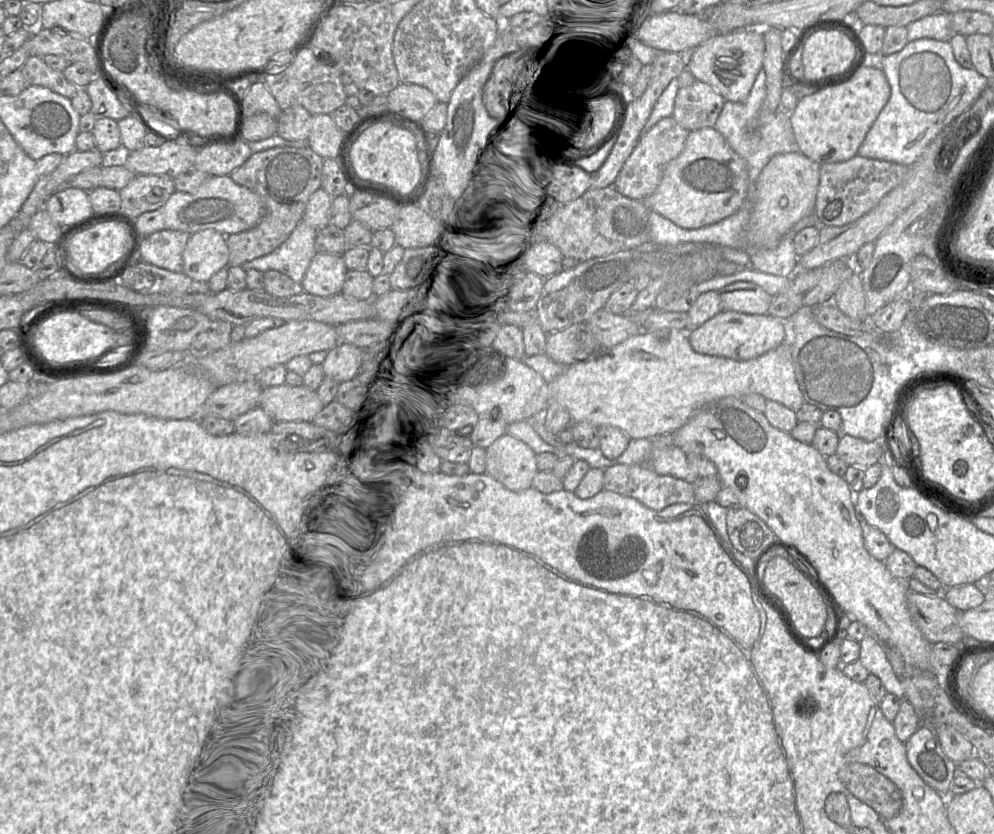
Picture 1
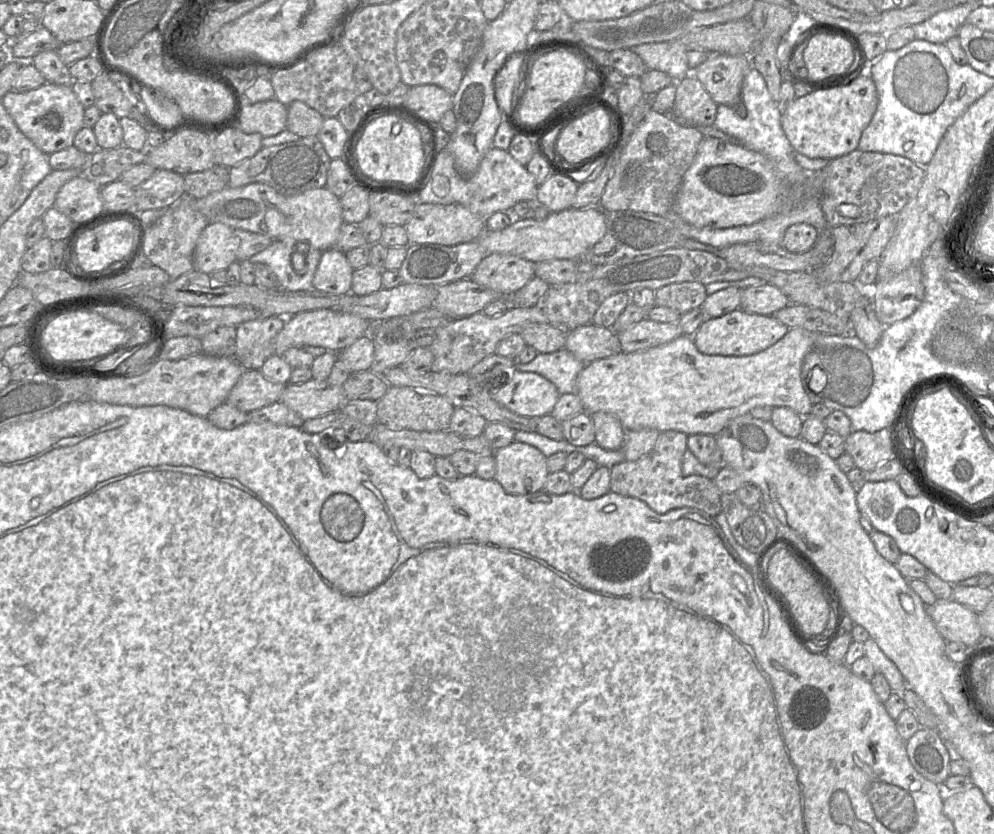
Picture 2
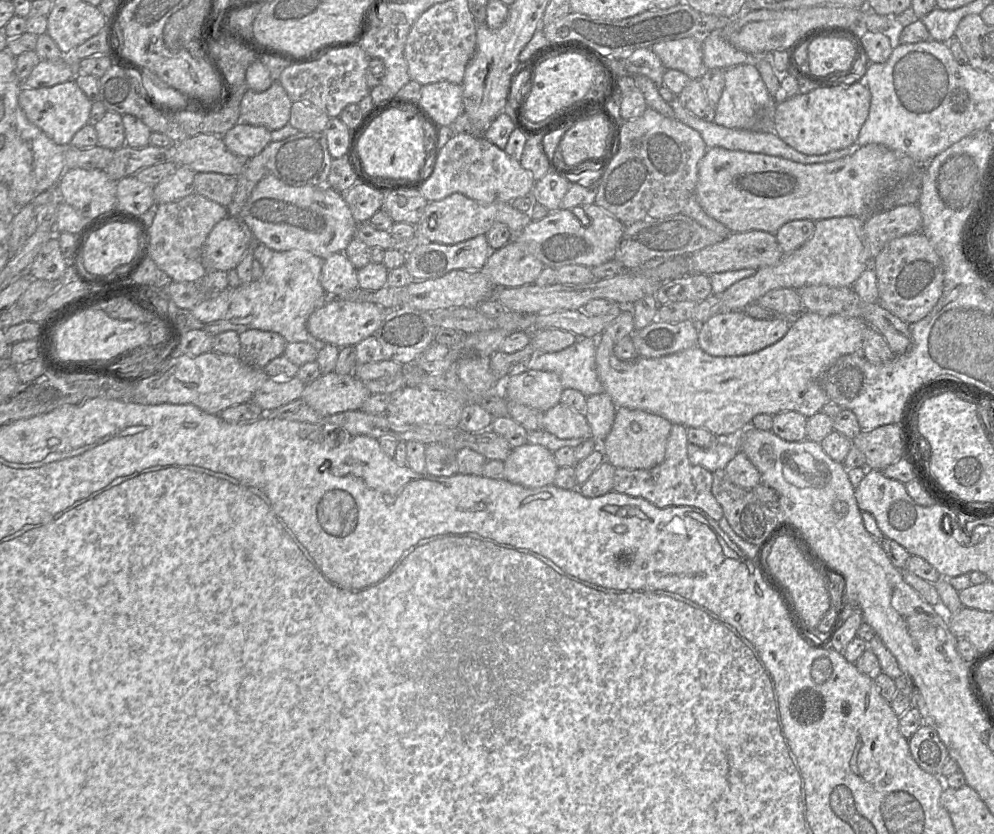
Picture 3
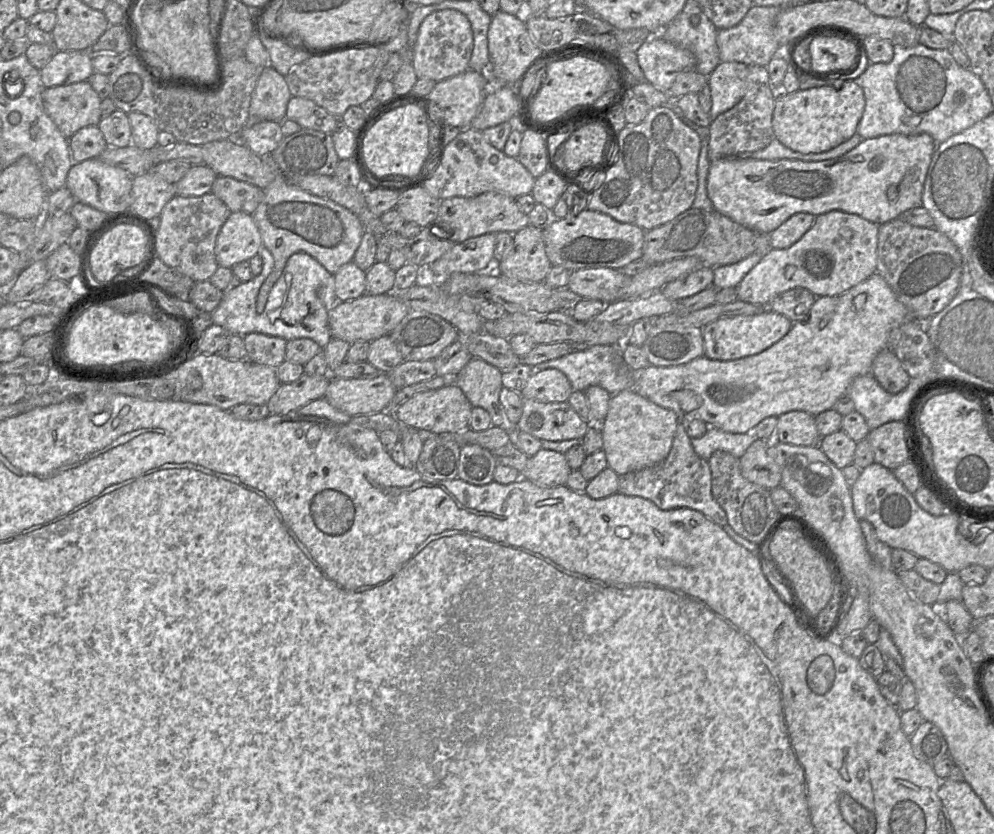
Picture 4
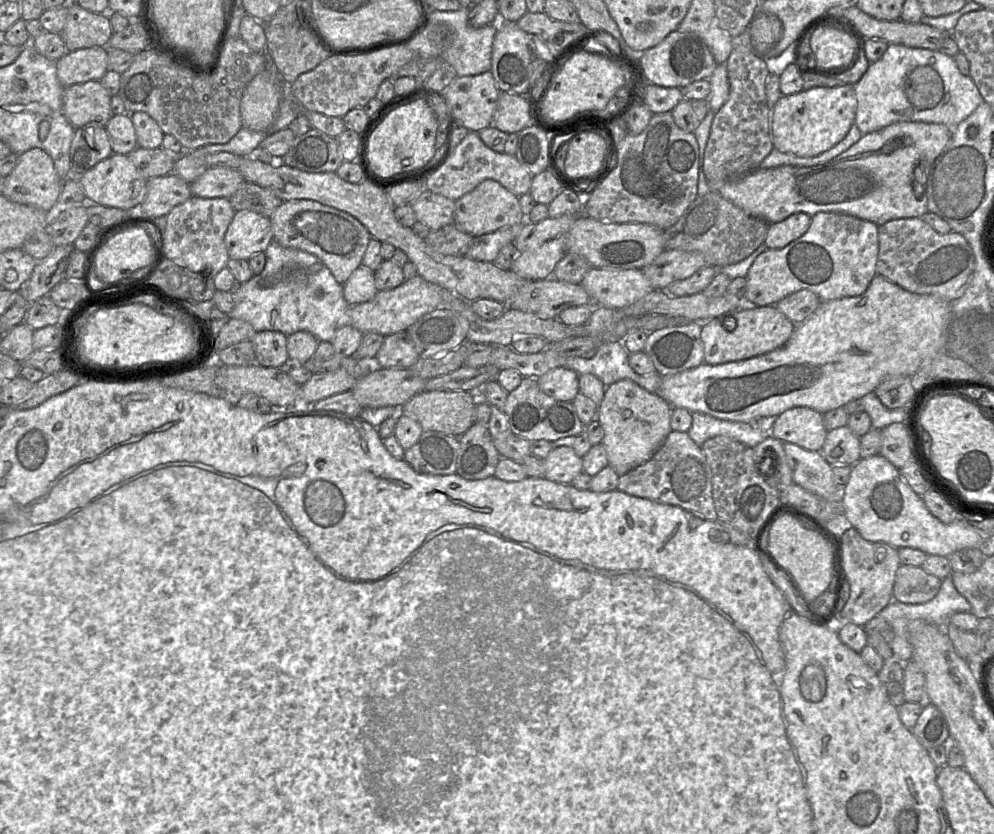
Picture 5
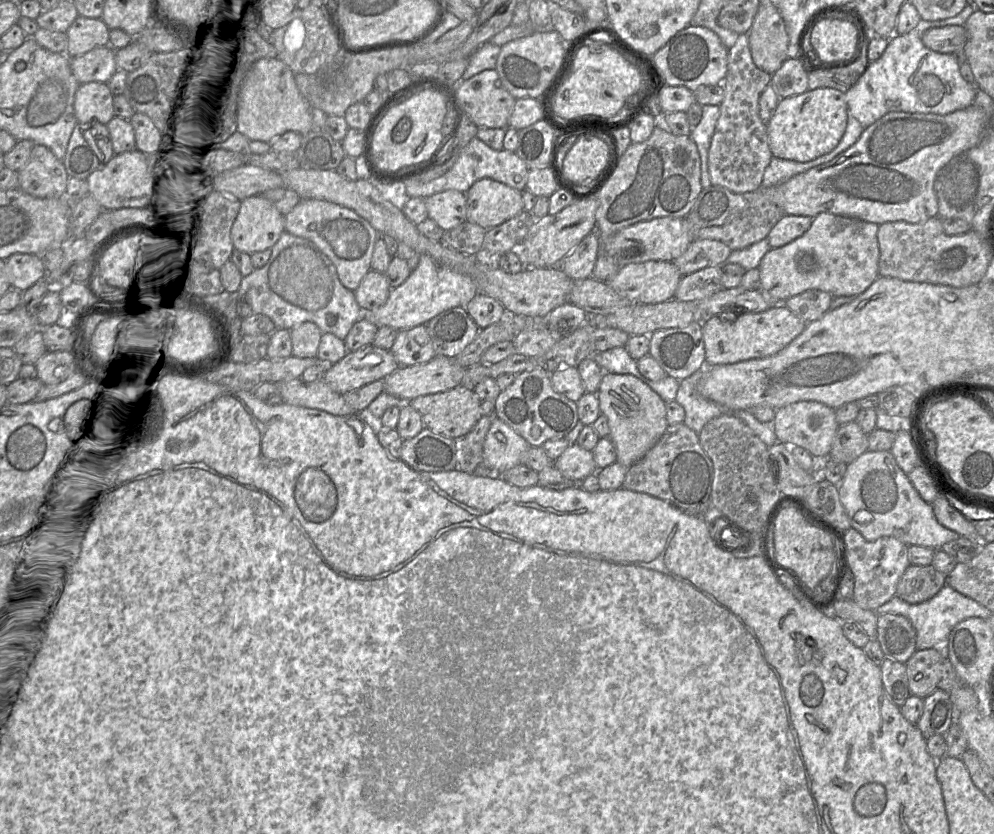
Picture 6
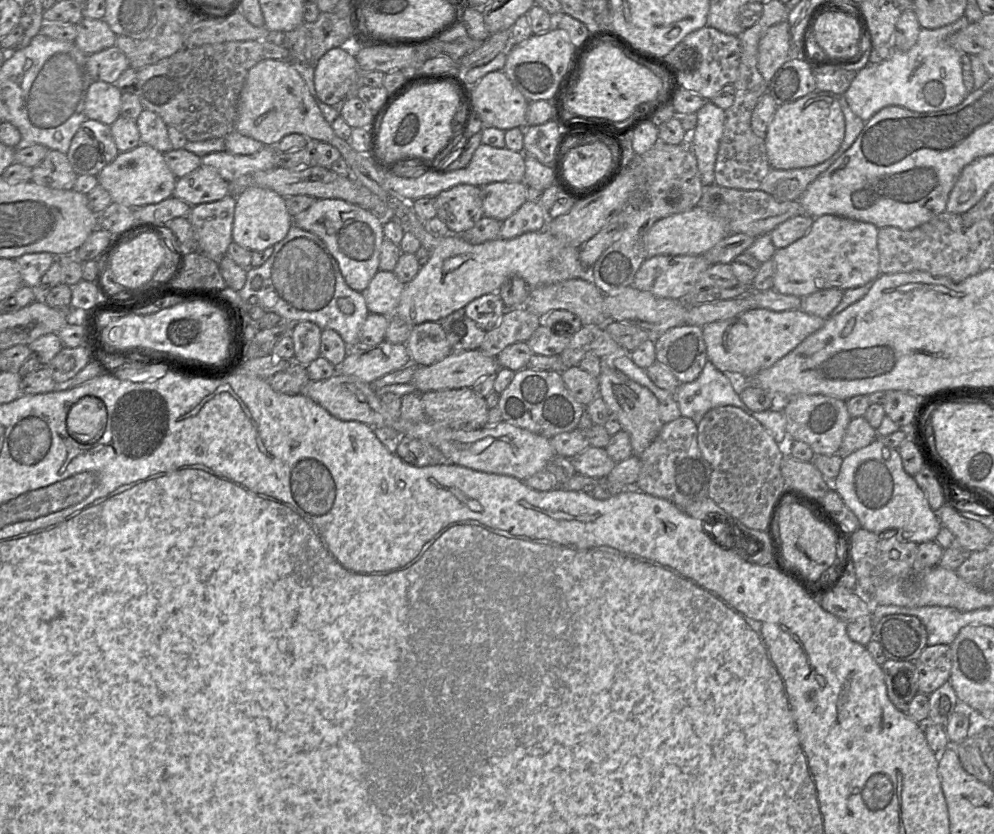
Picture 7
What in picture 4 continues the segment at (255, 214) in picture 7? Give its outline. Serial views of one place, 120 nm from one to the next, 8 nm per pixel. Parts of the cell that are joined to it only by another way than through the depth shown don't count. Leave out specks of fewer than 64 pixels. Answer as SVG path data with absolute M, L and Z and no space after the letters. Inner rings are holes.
M231 212L216 238L216 261L221 267L232 268L258 255L262 246L262 237L253 216Z

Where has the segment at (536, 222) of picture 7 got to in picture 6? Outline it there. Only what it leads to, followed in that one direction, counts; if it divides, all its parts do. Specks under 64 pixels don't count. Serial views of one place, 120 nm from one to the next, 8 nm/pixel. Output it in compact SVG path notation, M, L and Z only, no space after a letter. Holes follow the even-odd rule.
M522 211L499 226L487 230L482 251L486 253L506 253L516 250L526 238L535 219L531 212Z

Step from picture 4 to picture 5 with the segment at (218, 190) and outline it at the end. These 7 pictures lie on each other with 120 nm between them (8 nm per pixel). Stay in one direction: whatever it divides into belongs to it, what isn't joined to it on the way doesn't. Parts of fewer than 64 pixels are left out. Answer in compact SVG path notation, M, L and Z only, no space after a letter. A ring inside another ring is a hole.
M248 181L239 185L229 201L235 211L251 210L269 218L283 202L272 191Z

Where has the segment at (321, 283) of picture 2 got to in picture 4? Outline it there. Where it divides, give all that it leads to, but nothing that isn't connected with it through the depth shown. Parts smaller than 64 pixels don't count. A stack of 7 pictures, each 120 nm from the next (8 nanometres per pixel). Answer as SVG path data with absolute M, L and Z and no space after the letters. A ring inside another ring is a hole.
M353 261L342 265L334 274L337 301L348 301L366 293L366 271Z

